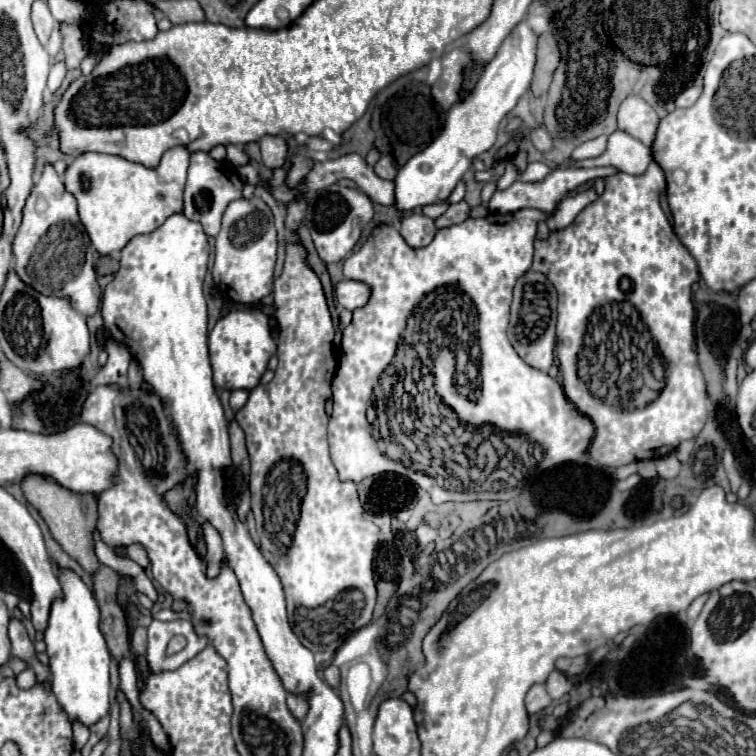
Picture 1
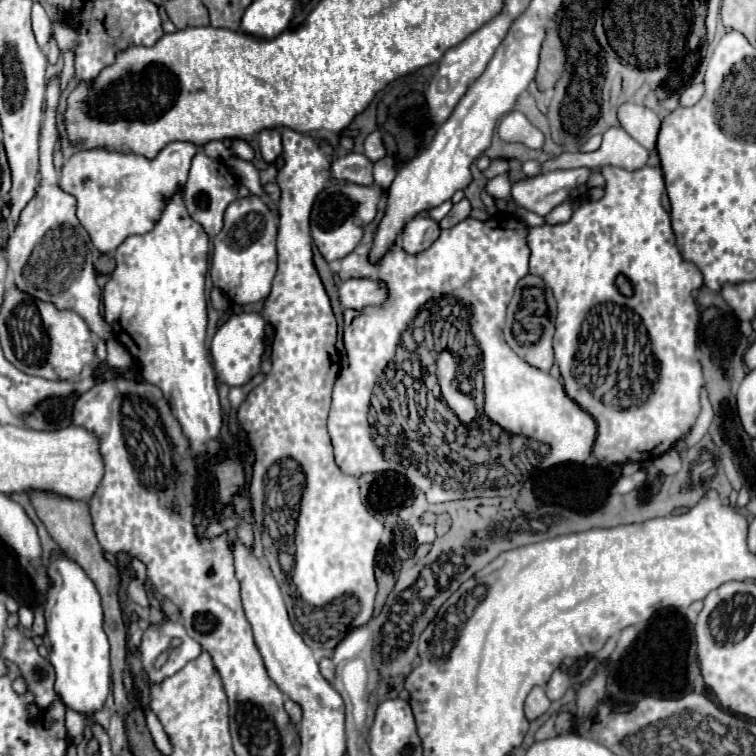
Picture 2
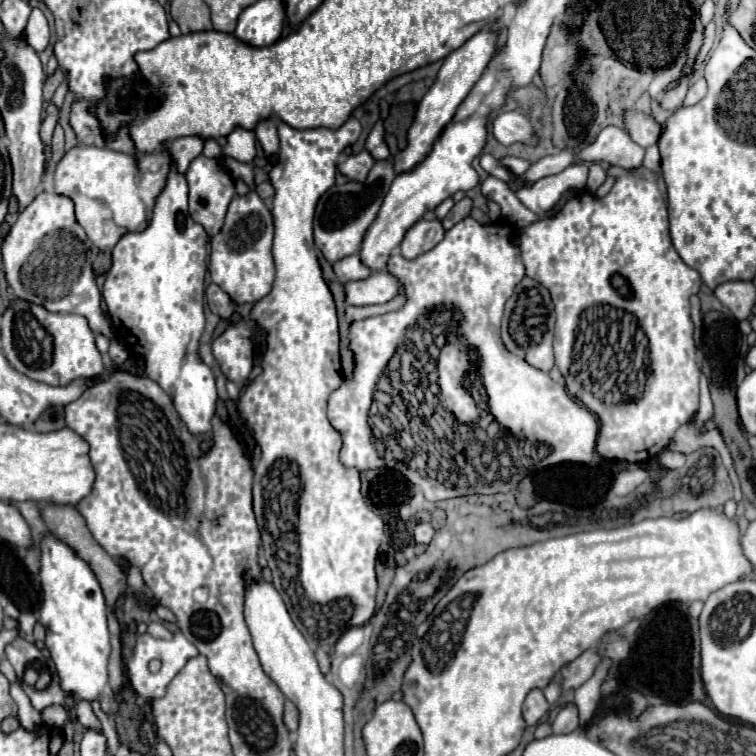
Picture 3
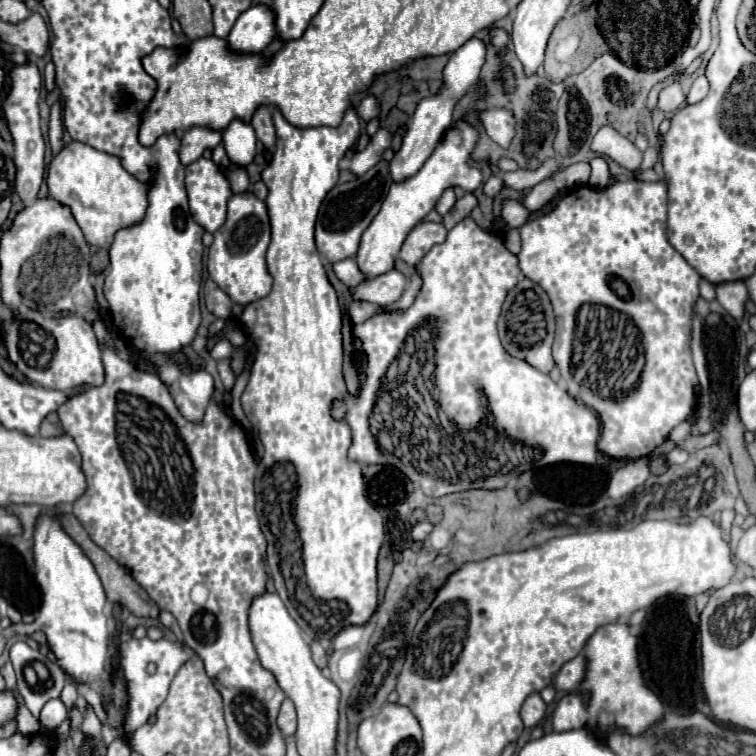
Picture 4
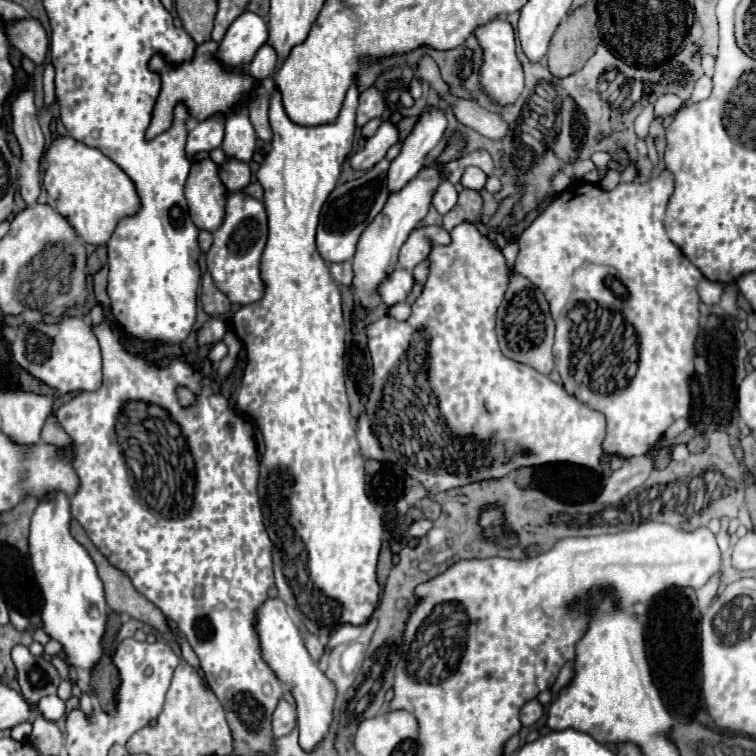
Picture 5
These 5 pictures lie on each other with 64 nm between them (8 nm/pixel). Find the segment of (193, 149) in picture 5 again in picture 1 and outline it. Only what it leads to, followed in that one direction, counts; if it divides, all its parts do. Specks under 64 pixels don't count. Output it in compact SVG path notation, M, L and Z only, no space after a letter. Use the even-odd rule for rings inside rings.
M172 146L156 168L130 162L122 156L84 152L64 172L64 186L78 200L80 220L100 254L116 254L132 236L156 230L172 212L182 210L182 190L190 164L186 146Z

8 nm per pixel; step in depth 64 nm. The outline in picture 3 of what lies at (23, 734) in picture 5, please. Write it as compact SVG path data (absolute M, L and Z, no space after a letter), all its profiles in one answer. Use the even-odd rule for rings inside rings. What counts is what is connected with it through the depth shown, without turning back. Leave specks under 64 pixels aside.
M18 682L12 684L10 696L12 696L14 702L18 704L18 720L20 720L22 728L24 728L24 730L30 730L30 732L36 730L36 728L40 726L40 712L32 708L28 696L22 692L22 688L20 688Z

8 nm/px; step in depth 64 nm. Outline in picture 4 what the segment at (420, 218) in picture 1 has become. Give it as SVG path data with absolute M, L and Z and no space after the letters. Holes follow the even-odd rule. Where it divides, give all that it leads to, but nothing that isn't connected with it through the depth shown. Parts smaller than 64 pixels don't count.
M420 222L416 228L412 228L406 242L402 244L400 260L408 266L416 266L434 244L440 244L446 240L446 234L448 232L442 224Z

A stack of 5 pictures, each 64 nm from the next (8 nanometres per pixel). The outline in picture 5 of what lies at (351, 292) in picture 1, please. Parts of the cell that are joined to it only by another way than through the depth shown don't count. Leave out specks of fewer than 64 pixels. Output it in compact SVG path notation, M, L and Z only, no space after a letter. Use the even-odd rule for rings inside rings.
M394 270L392 276L388 276L388 280L384 280L384 284L380 284L380 300L388 306L392 304L398 304L398 302L404 302L408 298L408 294L412 292L414 288L414 276L412 272L408 270Z

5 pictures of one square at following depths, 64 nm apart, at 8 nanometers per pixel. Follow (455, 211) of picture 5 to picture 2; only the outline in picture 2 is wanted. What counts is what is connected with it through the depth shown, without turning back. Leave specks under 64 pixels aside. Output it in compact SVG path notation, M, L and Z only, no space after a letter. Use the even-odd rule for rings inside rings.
M462 198L458 204L452 206L452 210L448 212L448 216L444 220L464 220L470 216L470 202L468 198Z

